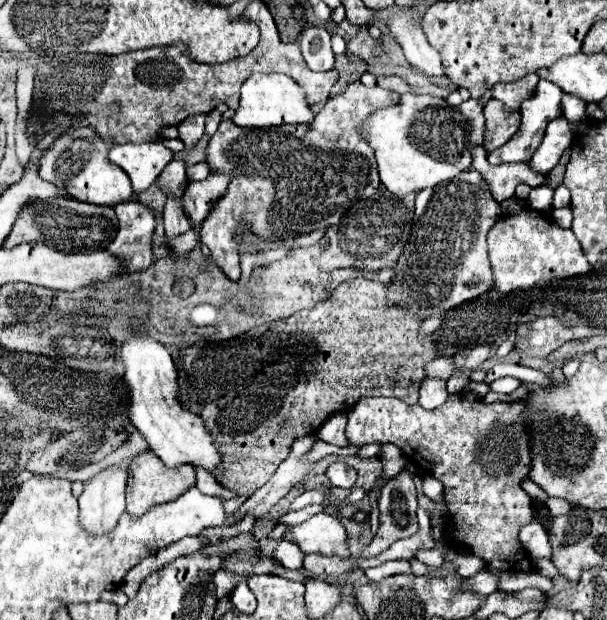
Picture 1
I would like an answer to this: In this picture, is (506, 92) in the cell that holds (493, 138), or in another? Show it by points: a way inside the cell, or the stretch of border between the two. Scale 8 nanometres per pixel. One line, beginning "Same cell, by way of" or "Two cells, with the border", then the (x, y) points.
Two cells, with the border (485, 105), (488, 103), (488, 101), (490, 101), (490, 99), (495, 99), (501, 101), (508, 108), (508, 111), (511, 112), (511, 114), (519, 114)

